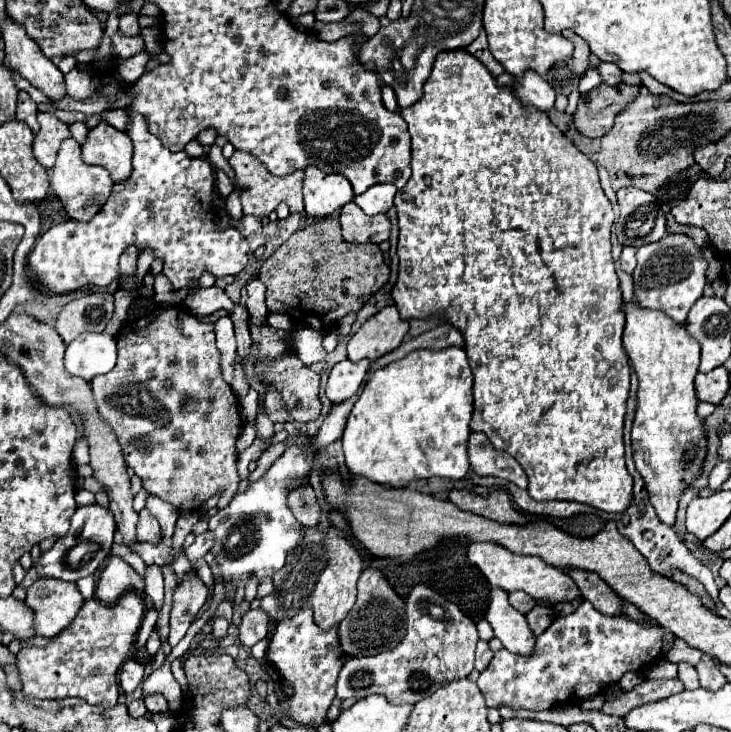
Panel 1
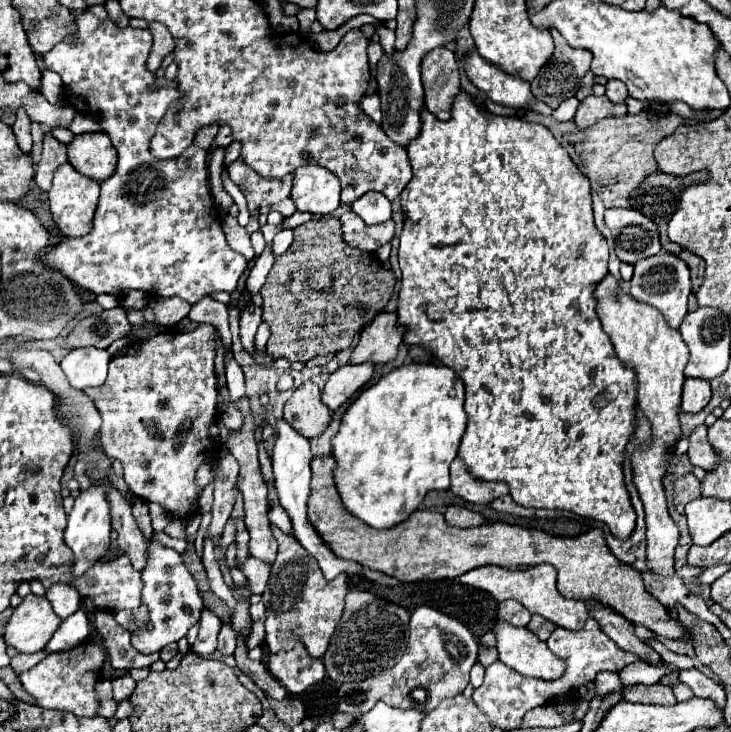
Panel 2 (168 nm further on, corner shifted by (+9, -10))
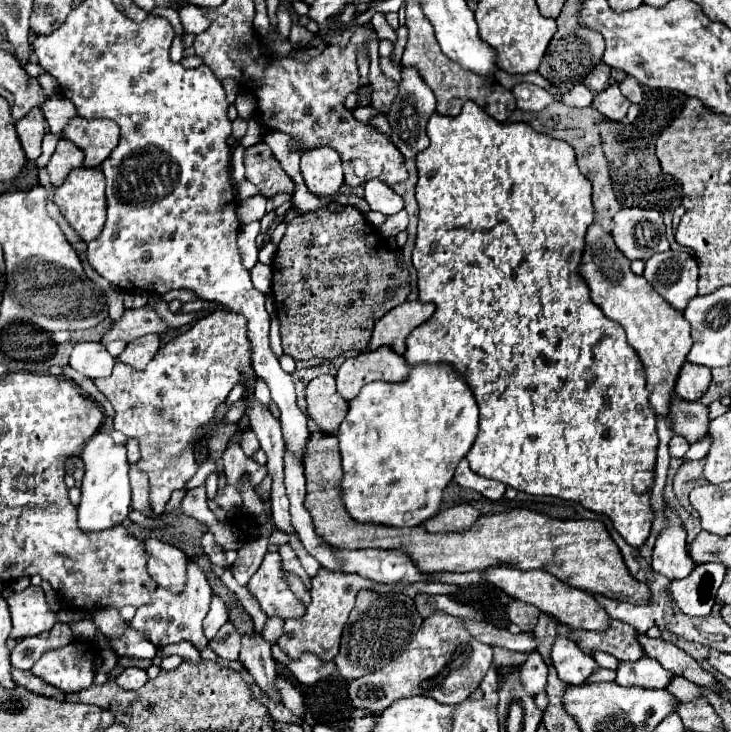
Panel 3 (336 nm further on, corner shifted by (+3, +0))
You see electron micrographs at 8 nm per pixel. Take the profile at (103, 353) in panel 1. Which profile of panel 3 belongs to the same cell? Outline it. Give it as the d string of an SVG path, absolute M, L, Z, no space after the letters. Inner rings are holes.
M80 342L74 344L74 350L70 354L70 366L86 378L96 380L110 376L114 368L114 358L100 342Z

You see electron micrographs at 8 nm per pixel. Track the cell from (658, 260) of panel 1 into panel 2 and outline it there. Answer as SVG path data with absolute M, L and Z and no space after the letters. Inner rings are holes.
M666 252L666 254L656 254L652 258L640 260L634 266L634 276L630 280L630 296L636 298L638 302L644 302L648 306L658 308L666 322L672 328L678 328L686 316L688 308L688 296L690 296L690 270L684 260L678 256Z

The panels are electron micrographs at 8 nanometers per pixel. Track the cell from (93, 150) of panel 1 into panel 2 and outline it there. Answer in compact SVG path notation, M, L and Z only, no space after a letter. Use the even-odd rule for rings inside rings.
M90 132L76 136L68 144L68 162L84 176L104 182L116 170L118 152L112 146L108 134Z

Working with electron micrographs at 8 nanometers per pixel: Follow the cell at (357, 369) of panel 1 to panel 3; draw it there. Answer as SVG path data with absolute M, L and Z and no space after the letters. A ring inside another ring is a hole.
M382 346L378 350L364 352L360 356L348 358L338 374L338 394L344 400L352 400L362 386L384 380L384 382L404 382L410 374L410 364L404 360L404 356L396 354L390 346Z

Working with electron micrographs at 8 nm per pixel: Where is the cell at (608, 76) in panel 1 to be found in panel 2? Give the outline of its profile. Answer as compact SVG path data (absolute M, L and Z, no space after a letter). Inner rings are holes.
M608 80L606 82L606 96L612 102L624 102L628 96L628 90L626 90L624 82L620 82L620 80Z

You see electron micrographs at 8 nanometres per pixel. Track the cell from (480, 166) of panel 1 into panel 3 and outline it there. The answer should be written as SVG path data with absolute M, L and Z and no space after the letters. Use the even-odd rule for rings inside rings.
M466 102L460 116L440 116L432 114L428 120L428 138L430 146L416 156L418 166L418 186L416 200L420 206L420 222L418 222L418 238L412 254L412 262L418 270L418 290L422 302L434 302L434 316L416 328L406 340L406 362L410 366L416 364L450 364L460 372L468 388L476 398L480 408L480 432L478 438L468 452L466 460L474 474L498 480L510 488L516 488L526 494L536 496L558 496L562 500L572 500L582 504L586 510L606 514L618 534L632 546L640 548L652 528L654 510L650 506L650 490L654 486L654 464L656 464L656 414L648 408L648 390L644 380L644 370L638 354L626 340L624 328L614 324L604 316L604 312L594 306L588 296L588 288L584 280L578 276L578 264L584 250L584 234L586 228L594 222L592 210L592 184L576 166L576 156L570 144L562 140L554 140L550 136L542 136L534 132L528 124L500 124L492 116L488 116L474 102Z

